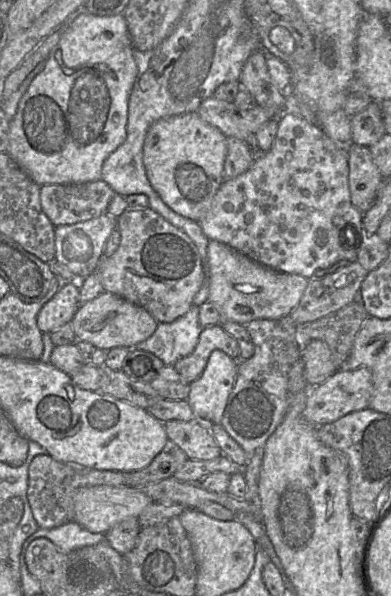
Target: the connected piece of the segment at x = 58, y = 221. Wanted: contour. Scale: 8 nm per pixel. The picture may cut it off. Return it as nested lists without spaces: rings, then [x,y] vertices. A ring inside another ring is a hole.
[[[102,179],[83,184],[41,186],[40,204],[56,227],[95,219],[106,214],[115,191]]]

